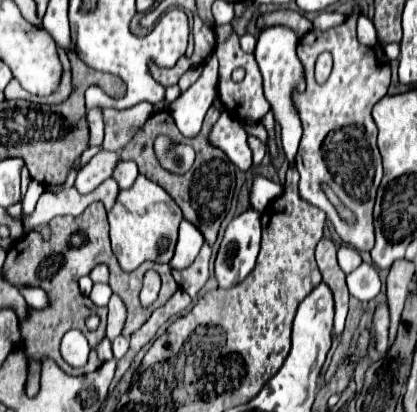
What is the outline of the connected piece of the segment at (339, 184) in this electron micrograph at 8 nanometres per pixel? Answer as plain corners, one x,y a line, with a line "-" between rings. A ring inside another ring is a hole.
350,16
340,26
324,32
312,28
300,38
298,58
304,66
304,78
308,86
304,94
292,94
304,128
296,154
296,168
300,172
300,198
326,212
344,244
360,252
370,252
375,244
375,234
374,226
368,222
372,222
372,206
382,180
382,158
376,146
378,130
370,112
372,106
386,96
390,86
390,66
378,62
374,48
362,46
356,40
356,16
-
322,52
332,54
334,68
324,84
316,84
314,62
-
320,182
326,182
344,202
344,206
356,214
356,224
350,226
340,220
336,208
328,202
328,198
324,198

